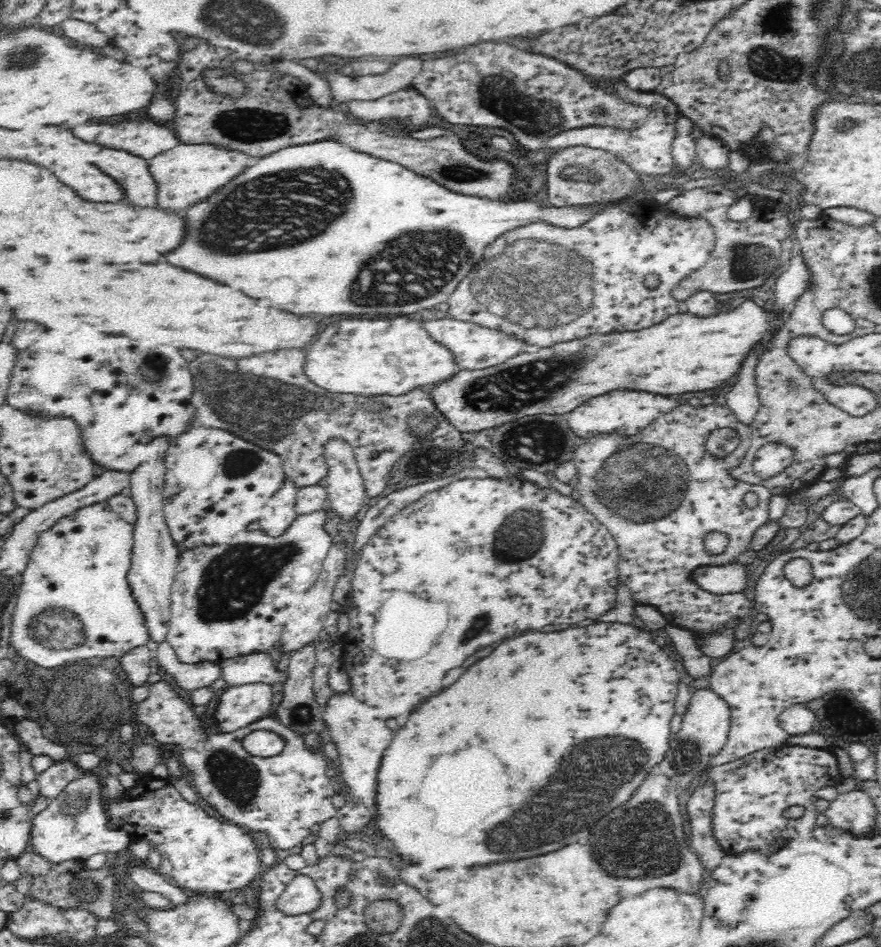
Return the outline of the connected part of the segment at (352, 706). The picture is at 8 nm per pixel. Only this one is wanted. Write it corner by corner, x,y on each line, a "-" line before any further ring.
332,693
323,708
323,718
338,751
339,780
348,786
348,792
352,792
354,798
358,798
356,804
364,804
362,808
370,808
372,816
375,816
374,802
376,803
378,794
378,770
380,770
384,752
394,738
394,730
390,730
384,720
370,716
366,704
358,702
352,694

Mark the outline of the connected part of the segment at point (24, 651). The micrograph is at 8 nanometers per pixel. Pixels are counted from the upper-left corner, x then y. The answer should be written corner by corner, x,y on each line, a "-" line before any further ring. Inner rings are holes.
106,501
76,510
70,516
60,518
54,526
42,531
31,548
23,580
19,586
18,602
12,618
11,648
18,650
20,656
26,656
28,660
44,668
54,668
68,660
76,660
78,656
120,658
137,646
152,645
146,615
130,585
132,556
134,556
134,524
120,518
-
46,610
48,610
48,625
56,627
60,630
60,634
50,634
51,630
41,624
44,622

